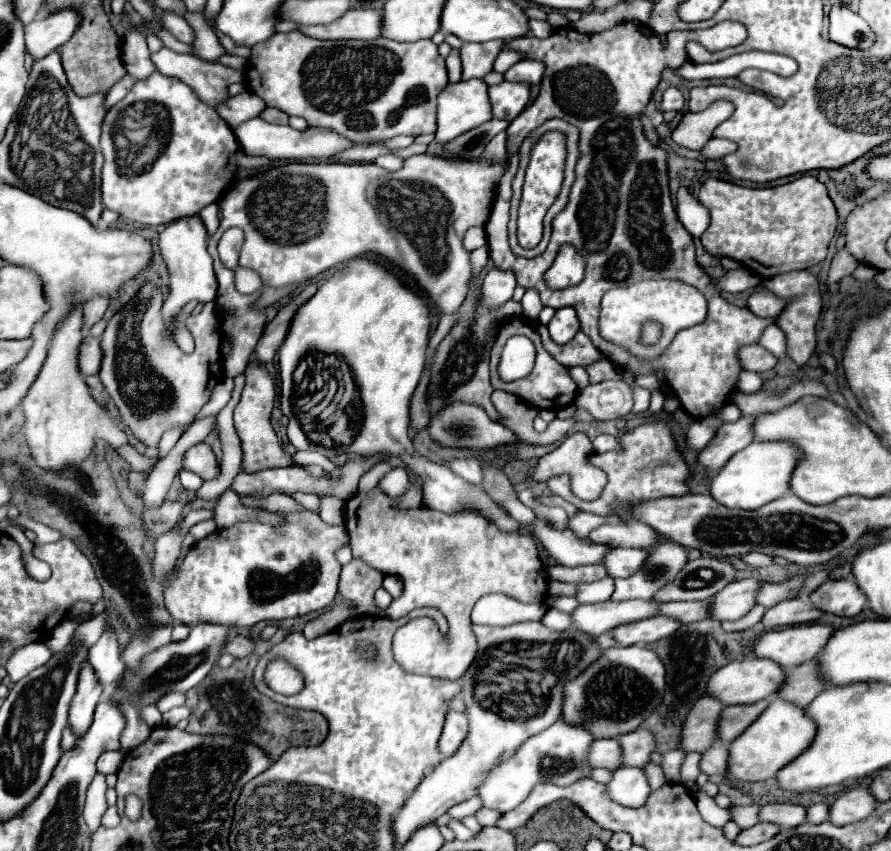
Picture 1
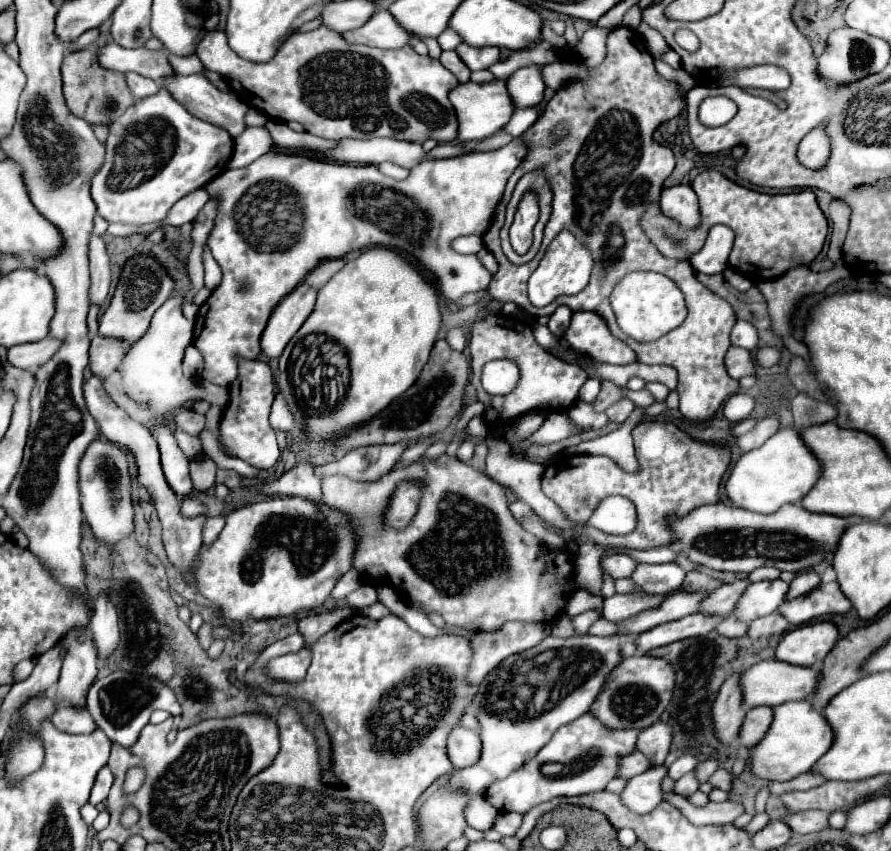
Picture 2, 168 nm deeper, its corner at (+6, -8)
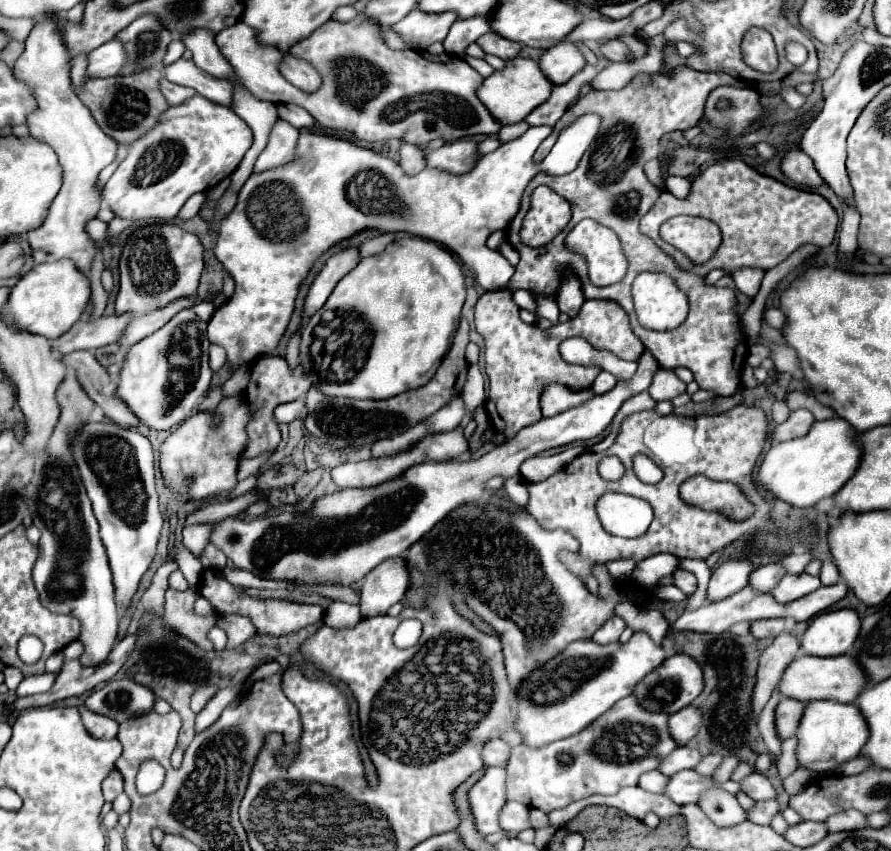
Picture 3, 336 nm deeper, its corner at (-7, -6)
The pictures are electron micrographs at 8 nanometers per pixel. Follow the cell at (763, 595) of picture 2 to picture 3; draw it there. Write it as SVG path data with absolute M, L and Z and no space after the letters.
M801 573L801 575L785 575L781 579L781 583L775 587L775 591L771 591L771 593L775 595L775 599L779 603L791 603L791 601L795 601L799 597L809 595L811 591L815 591L819 587L821 587L819 577Z

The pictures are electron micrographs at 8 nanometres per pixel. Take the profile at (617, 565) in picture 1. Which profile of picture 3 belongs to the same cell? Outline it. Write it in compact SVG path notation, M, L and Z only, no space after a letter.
M679 569L679 571L675 571L675 585L685 593L685 595L693 595L695 593L695 589L697 589L697 579L695 579L695 575L691 575L689 571L683 571L683 569Z

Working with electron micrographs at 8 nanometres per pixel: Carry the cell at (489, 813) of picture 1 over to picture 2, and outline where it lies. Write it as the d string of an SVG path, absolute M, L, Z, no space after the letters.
M500 813L496 817L492 829L502 833L502 835L514 835L518 825L520 825L520 821L522 821L522 815L518 815L518 813Z

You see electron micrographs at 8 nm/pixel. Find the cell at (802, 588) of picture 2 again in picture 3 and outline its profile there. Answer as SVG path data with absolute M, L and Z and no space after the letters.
M823 563L823 571L821 571L821 581L823 585L833 585L839 580L839 571L832 563Z

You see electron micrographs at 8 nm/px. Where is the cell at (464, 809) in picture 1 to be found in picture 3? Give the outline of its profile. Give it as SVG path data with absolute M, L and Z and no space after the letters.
M509 801L503 807L503 815L501 815L501 827L509 833L519 833L523 829L531 829L531 821L529 821L529 807Z

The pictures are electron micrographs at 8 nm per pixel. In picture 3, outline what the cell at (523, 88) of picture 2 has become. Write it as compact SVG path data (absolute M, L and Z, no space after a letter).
M563 41L563 43L557 43L555 47L547 49L545 55L541 57L539 65L541 65L543 73L555 85L561 85L561 83L567 83L575 73L579 73L587 65L587 61L585 61L585 55L581 53L581 49L577 47L577 43Z

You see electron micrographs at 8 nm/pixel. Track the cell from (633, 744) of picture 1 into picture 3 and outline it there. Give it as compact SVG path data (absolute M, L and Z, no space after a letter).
M691 705L669 717L669 731L675 739L679 739L681 745L687 745L687 741L695 737L701 725L703 725L703 711Z

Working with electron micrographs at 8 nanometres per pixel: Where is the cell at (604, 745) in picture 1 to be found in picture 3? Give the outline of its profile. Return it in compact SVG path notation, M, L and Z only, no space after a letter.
M679 747L667 759L663 759L663 763L659 765L659 771L663 771L665 775L675 775L683 769L695 767L701 759L703 759L701 751L691 749L691 747Z

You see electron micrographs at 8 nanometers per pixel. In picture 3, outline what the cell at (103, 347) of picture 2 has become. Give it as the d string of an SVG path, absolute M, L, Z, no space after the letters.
M181 297L181 299L171 301L165 307L159 307L155 311L143 313L143 315L137 315L131 321L131 327L127 327L127 335L119 343L123 345L123 349L129 349L131 345L135 345L137 341L141 341L143 337L147 337L147 335L155 333L157 329L161 329L179 311L183 311L187 307L193 307L193 303L195 303L195 297Z

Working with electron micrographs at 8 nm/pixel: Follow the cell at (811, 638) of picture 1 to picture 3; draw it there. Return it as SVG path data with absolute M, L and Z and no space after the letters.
M855 609L825 611L813 619L801 639L807 655L835 657L849 651L859 635L859 615Z

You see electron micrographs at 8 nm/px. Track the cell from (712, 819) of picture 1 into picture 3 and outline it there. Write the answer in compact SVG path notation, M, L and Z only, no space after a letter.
M707 791L699 801L699 807L717 827L733 827L747 821L747 811L739 805L737 797L727 795L725 791Z

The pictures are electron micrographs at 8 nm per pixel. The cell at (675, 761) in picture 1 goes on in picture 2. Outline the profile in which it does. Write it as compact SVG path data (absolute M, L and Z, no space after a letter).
M682 755L682 757L678 757L678 759L668 767L668 775L676 781L676 779L680 779L682 775L690 773L690 771L696 767L696 763L698 763L698 759L696 759L696 757Z

